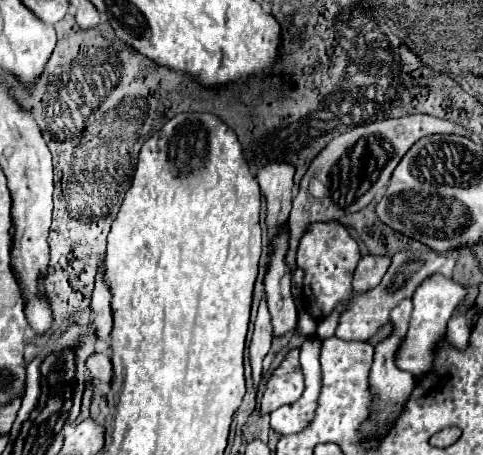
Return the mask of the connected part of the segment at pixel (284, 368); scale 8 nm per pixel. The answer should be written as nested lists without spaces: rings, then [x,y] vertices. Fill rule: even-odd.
[[[291,348],[285,360],[279,364],[279,368],[273,370],[273,374],[269,376],[269,382],[265,384],[259,414],[263,416],[277,410],[279,406],[297,402],[303,390],[305,390],[305,384],[299,368],[299,348]]]

